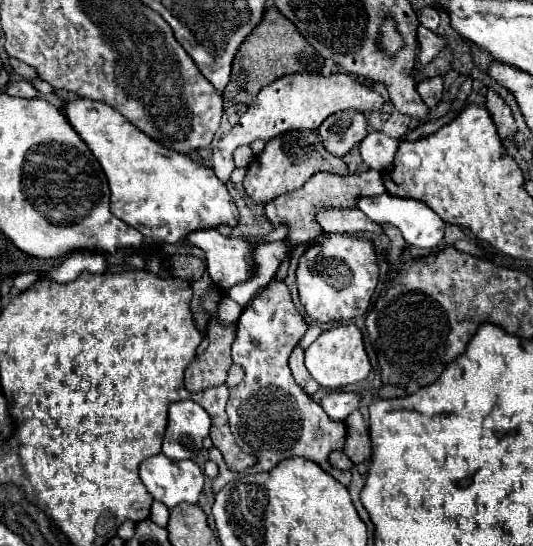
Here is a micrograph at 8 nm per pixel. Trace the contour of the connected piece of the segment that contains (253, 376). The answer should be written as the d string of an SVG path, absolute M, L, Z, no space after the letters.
M272 279L250 301L236 323L236 339L232 343L232 361L242 365L246 375L240 385L230 389L226 413L236 443L260 459L250 473L270 471L282 459L304 457L318 463L326 473L342 485L350 483L350 471L332 467L330 453L346 445L346 423L330 419L322 405L312 401L292 379L288 357L308 331L308 321L294 307L290 289L284 281Z

